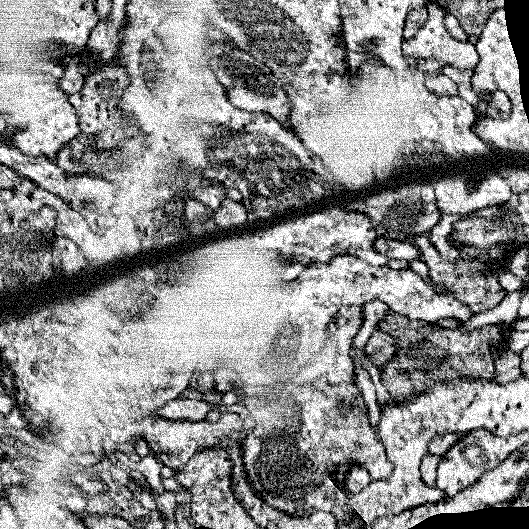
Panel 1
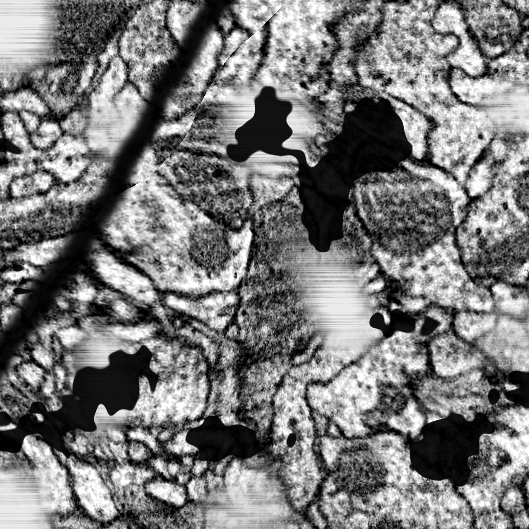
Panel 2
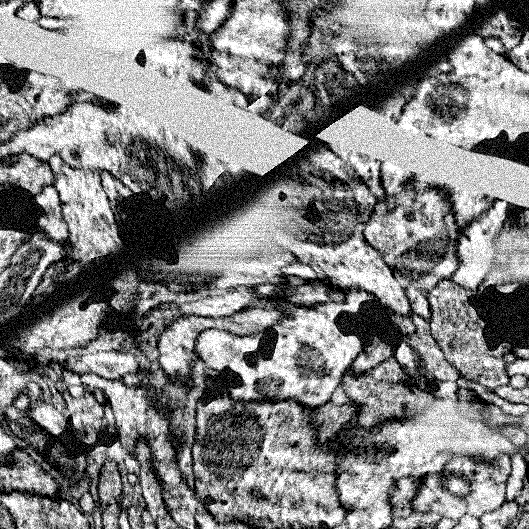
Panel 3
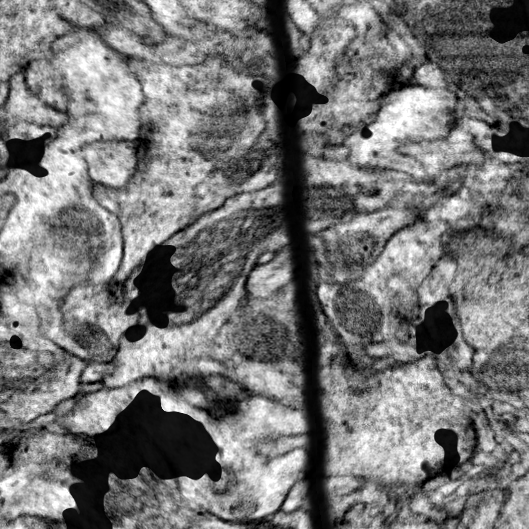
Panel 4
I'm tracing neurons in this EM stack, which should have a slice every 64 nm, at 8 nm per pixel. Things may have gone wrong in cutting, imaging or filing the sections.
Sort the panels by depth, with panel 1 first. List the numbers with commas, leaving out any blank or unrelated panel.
1, 4, 3, 2

